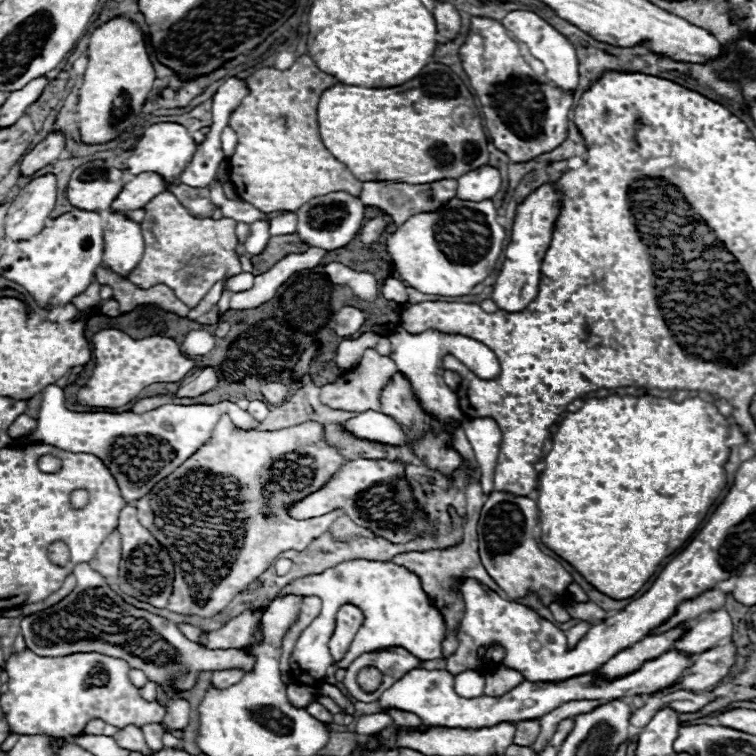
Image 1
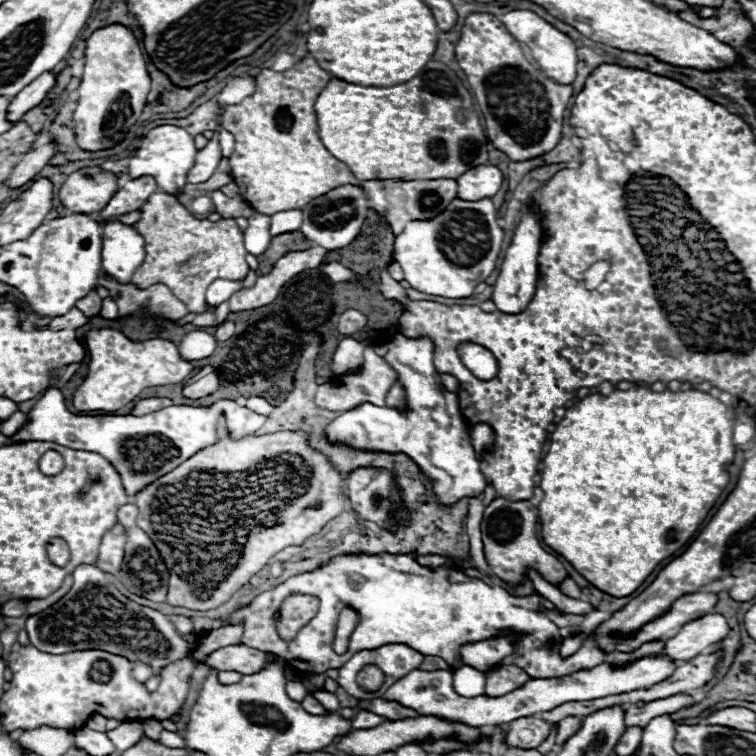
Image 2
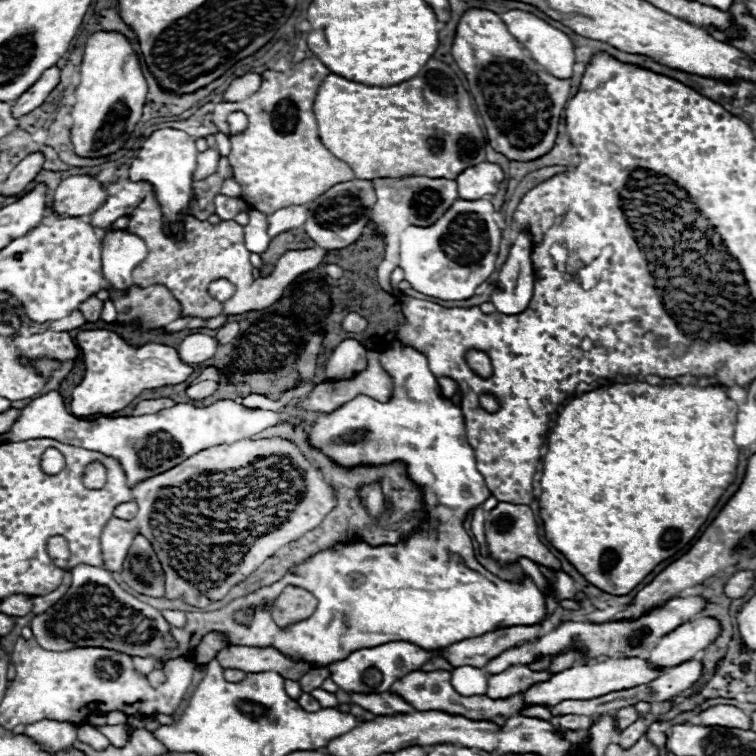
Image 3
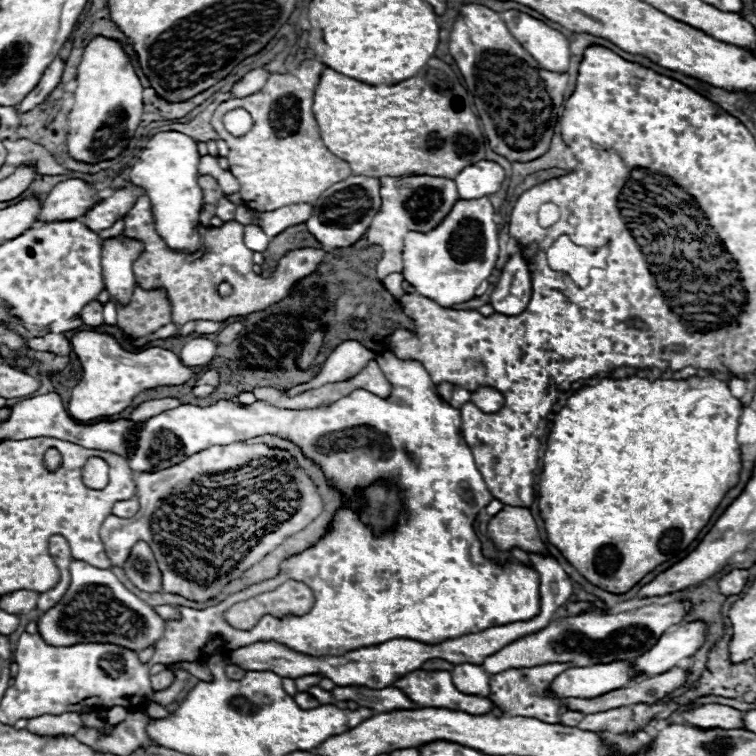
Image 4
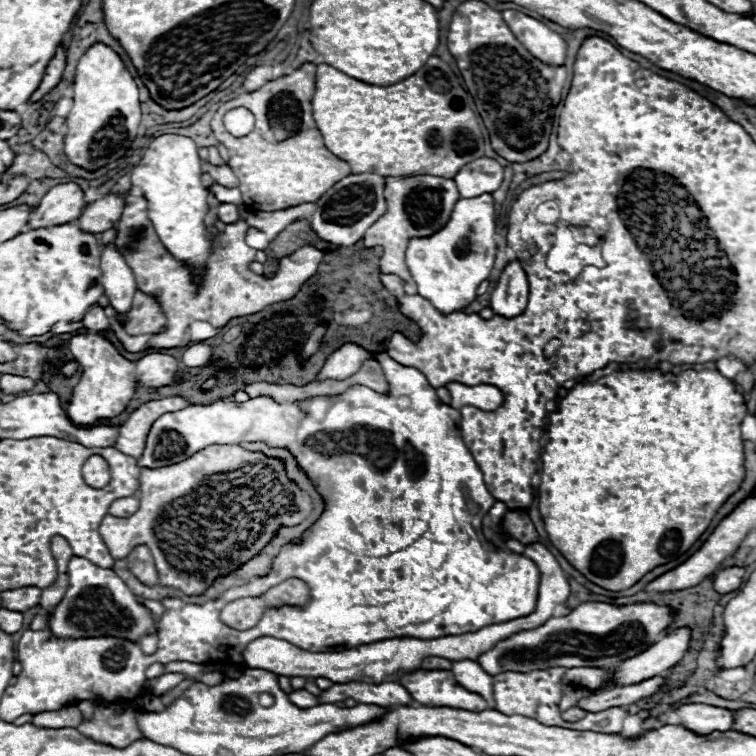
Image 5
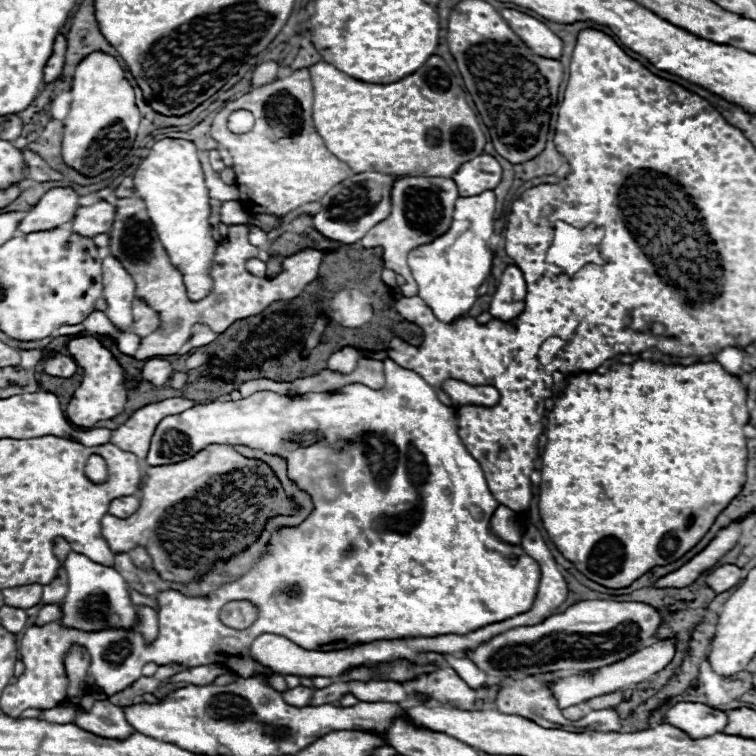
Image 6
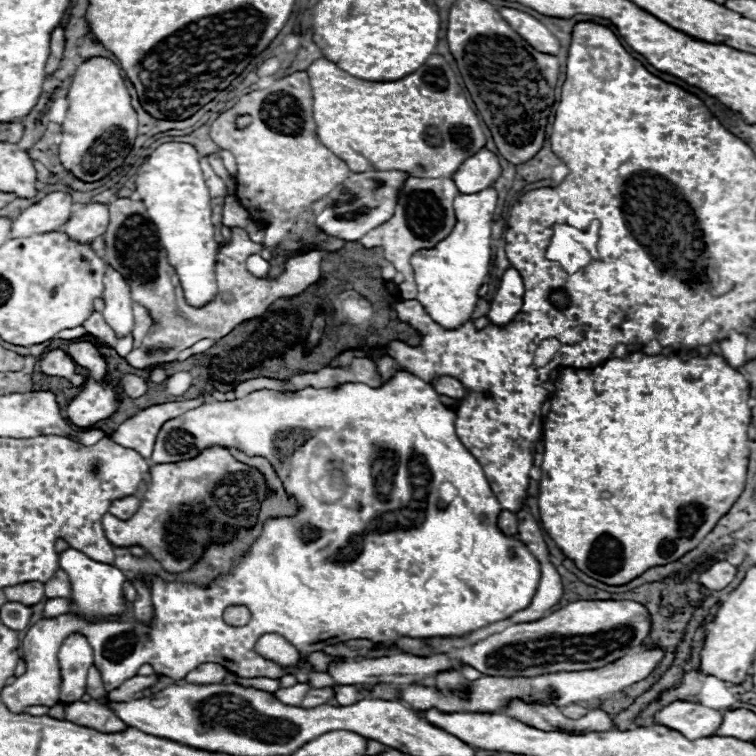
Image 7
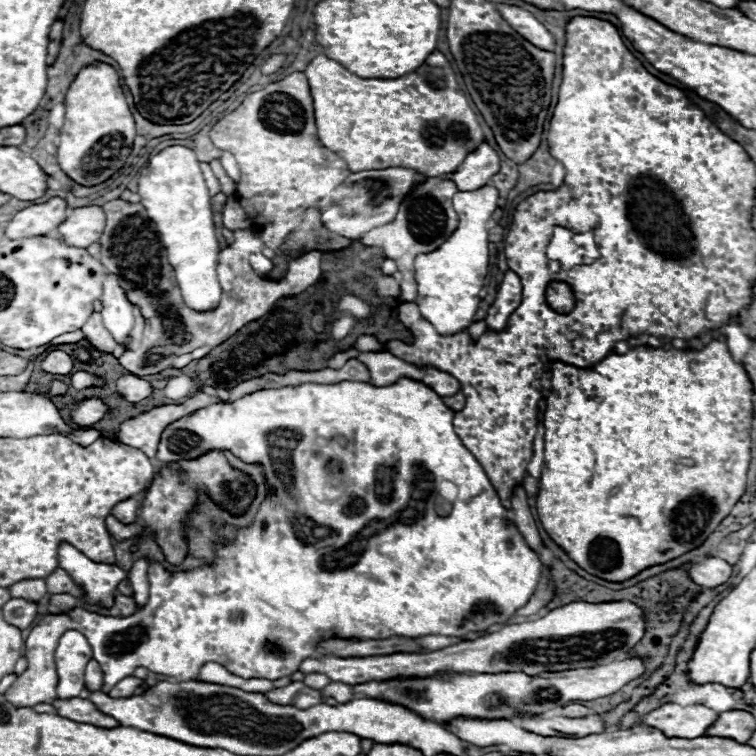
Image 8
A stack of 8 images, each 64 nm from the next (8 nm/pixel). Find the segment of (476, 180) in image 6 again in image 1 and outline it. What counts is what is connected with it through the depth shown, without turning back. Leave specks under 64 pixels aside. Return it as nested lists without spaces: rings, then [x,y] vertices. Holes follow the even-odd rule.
[[[480,166],[478,170],[466,172],[462,178],[458,178],[458,194],[460,200],[488,200],[500,190],[500,172],[492,166]]]

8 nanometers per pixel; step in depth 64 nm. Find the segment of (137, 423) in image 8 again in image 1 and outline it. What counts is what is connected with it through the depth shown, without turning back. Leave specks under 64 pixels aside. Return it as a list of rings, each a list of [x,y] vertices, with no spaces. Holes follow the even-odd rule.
[[[152,396],[152,398],[142,398],[142,400],[138,400],[138,402],[132,406],[132,412],[142,414],[142,412],[148,412],[148,410],[154,410],[156,406],[162,406],[164,402],[166,402],[164,398],[156,398],[156,396]]]

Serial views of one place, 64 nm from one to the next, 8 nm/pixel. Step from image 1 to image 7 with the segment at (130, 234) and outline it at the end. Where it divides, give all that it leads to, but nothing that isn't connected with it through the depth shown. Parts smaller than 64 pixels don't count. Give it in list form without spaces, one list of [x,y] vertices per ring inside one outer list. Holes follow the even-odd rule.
[[[106,264],[106,278],[104,278],[104,294],[102,300],[106,308],[102,310],[102,316],[106,318],[108,326],[116,332],[118,338],[132,332],[134,316],[132,316],[132,298],[130,298],[130,286],[126,284],[126,278],[118,274],[118,270],[110,268]]]

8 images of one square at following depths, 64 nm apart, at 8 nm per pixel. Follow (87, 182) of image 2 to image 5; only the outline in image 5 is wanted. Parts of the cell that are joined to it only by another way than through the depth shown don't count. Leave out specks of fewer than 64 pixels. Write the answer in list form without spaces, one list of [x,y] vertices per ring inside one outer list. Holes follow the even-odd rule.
[[[58,184],[50,188],[42,202],[34,208],[34,214],[30,214],[28,228],[48,228],[56,224],[74,222],[86,206],[88,204],[84,200],[84,190],[78,184]]]

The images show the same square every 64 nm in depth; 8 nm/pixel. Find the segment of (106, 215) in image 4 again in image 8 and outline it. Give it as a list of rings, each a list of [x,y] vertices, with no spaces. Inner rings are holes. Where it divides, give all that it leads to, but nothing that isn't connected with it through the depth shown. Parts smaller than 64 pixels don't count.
[[[84,206],[68,212],[68,218],[58,226],[56,236],[60,236],[66,244],[88,248],[98,242],[102,230],[106,226],[106,214],[100,206]]]

